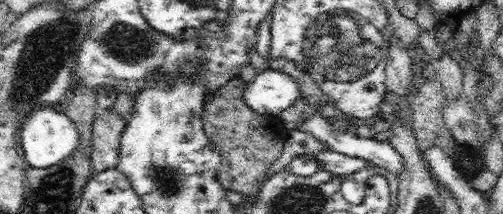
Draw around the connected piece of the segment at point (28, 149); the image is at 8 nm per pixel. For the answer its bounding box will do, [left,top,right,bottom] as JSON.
[18,108,79,168]

